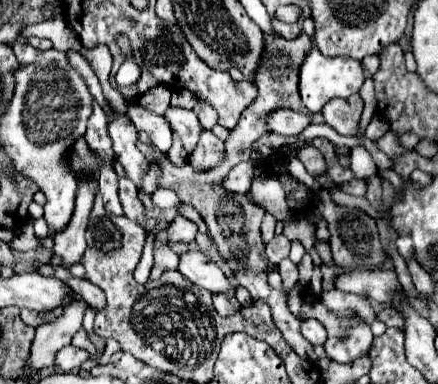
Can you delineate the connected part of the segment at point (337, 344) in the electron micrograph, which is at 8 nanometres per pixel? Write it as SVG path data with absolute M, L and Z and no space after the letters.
M303 294L303 318L317 318L327 328L325 352L331 360L351 364L353 360L369 354L373 342L371 330L359 318L337 318L309 294Z

